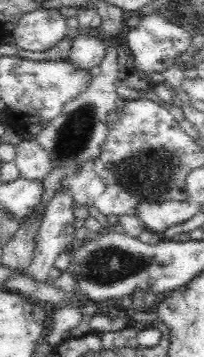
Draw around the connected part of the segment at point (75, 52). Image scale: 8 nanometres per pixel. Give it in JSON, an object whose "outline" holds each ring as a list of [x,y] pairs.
{"outline":[[[87,30],[86,33],[71,36],[71,47],[68,59],[79,69],[94,69],[103,61],[105,44],[96,33]]]}

